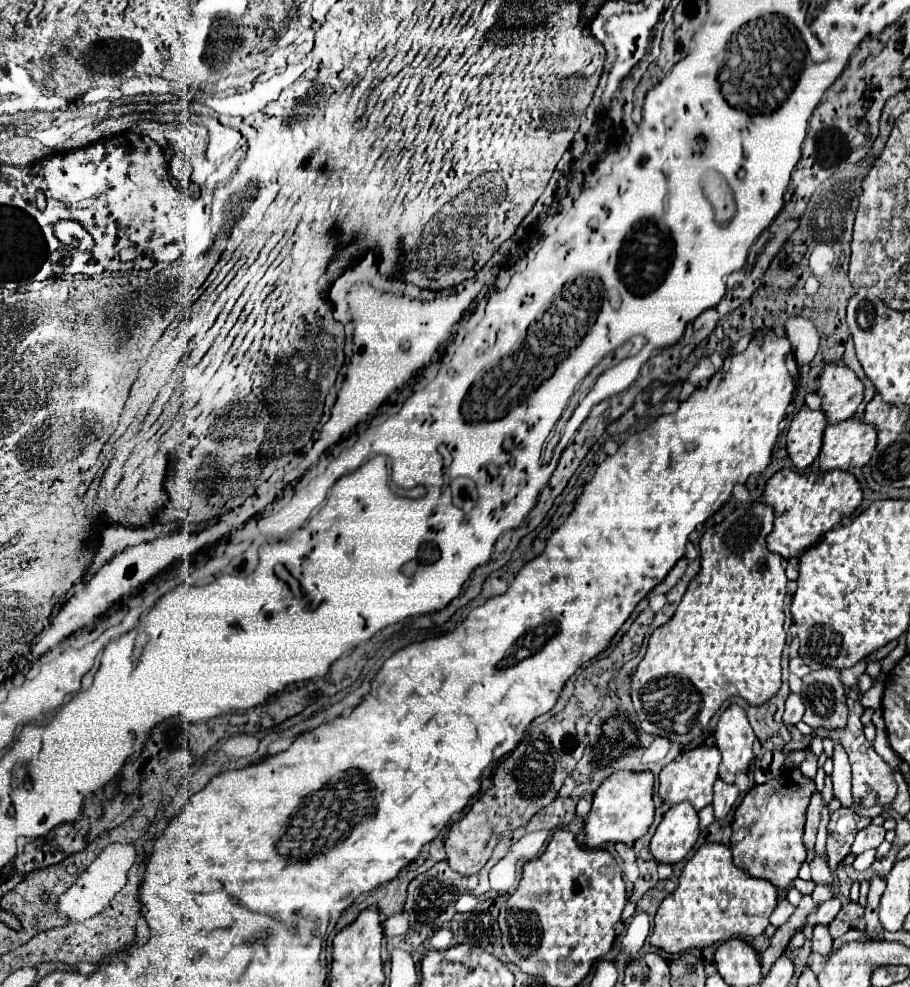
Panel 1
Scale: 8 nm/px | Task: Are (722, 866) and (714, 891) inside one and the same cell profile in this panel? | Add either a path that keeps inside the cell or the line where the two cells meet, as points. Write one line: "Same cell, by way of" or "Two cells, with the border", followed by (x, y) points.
Same cell, by way of (722, 881), (715, 885)

